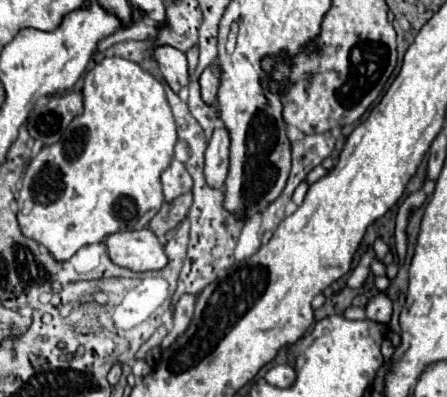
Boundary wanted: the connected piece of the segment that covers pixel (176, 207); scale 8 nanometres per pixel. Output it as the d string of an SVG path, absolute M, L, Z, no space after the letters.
M182 194L178 196L176 200L172 202L164 202L160 212L150 220L150 230L158 236L158 238L164 238L164 234L172 228L176 228L188 214L192 206L192 194Z

